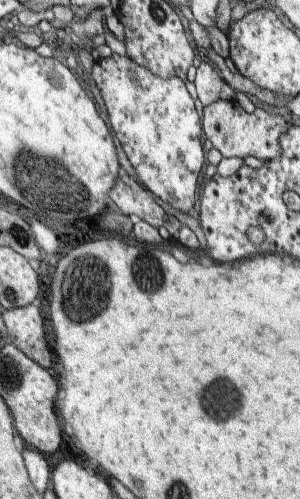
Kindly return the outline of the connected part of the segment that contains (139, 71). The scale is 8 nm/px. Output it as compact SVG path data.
M118 53L94 61L91 78L100 89L112 128L138 178L176 210L193 214L198 176L204 164L203 124L187 86L178 77L157 77L128 55Z

